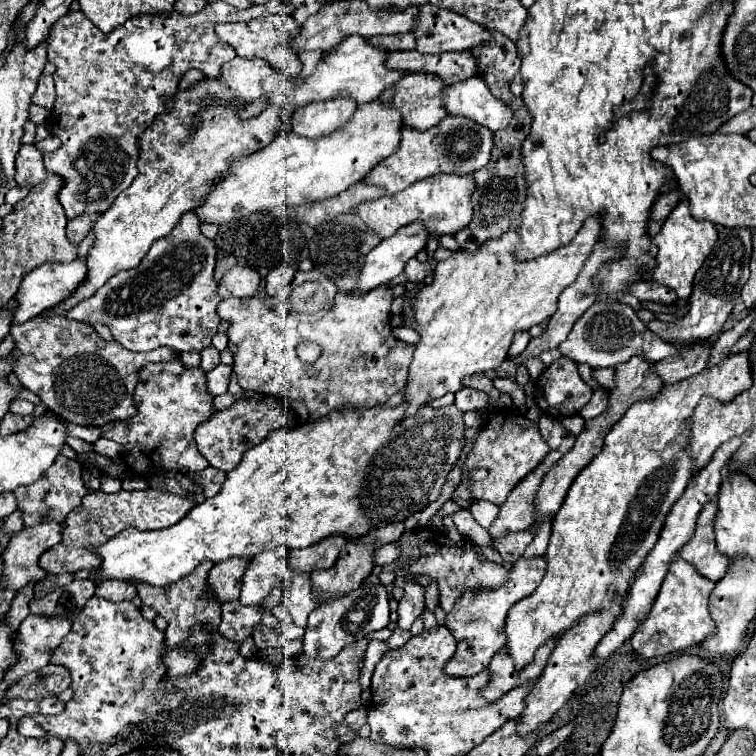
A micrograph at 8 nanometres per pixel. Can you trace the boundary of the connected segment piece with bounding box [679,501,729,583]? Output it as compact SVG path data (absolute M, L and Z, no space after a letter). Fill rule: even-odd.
M711 501L699 513L695 535L679 551L679 555L687 563L691 563L697 569L699 575L703 575L703 577L717 583L719 579L725 577L725 571L727 571L729 563L725 561L725 557L715 547L715 531L713 531L715 515L717 515L717 503Z

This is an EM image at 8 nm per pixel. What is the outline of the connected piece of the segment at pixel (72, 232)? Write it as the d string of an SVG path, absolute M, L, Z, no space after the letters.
M79 215L75 219L69 219L67 221L67 237L69 237L69 241L73 245L79 245L87 237L91 227L93 227L93 217L91 215Z

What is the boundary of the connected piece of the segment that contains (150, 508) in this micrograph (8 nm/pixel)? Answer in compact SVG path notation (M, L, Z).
M152 488L142 491L117 491L117 493L93 493L81 501L79 509L73 509L63 521L63 539L59 545L47 549L41 555L41 569L48 574L75 573L79 569L97 569L101 559L89 547L101 547L107 539L119 535L127 527L135 529L163 529L181 521L195 503L173 495L159 493Z

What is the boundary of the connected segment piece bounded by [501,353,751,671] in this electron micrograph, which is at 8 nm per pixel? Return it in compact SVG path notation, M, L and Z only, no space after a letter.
M729 355L723 363L709 371L701 371L685 381L663 387L655 399L631 405L627 415L623 415L623 419L611 427L601 453L575 477L559 513L553 517L553 533L547 549L547 571L541 585L533 595L517 601L509 609L505 623L507 641L501 651L511 655L517 671L533 661L533 655L541 645L545 645L549 639L557 639L557 635L565 633L567 629L573 629L581 617L605 611L613 605L613 601L625 597L635 573L659 539L667 513L683 495L689 479L693 477L693 461L685 451L681 451L683 443L687 441L687 427L693 409L703 397L713 397L727 403L749 387L751 373L747 355Z

